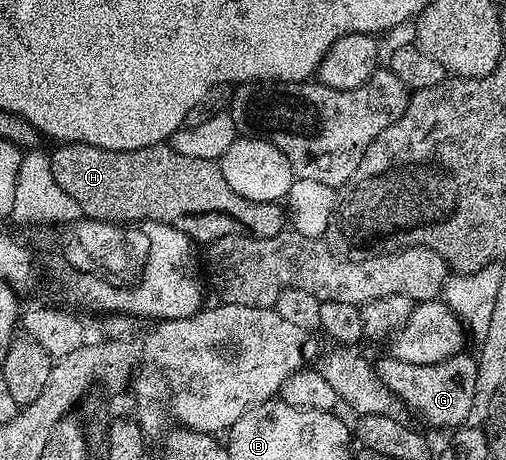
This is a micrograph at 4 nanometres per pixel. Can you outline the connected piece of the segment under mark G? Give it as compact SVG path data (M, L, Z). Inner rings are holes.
M462 351L460 353L456 353L453 357L443 359L439 363L427 363L426 365L420 365L419 363L403 363L399 359L392 357L392 355L385 355L385 358L383 358L381 362L379 360L376 362L375 368L382 384L384 384L386 388L390 389L392 393L395 394L395 396L399 400L401 400L401 404L406 410L410 409L411 412L418 413L418 415L421 416L422 419L425 420L429 425L450 425L450 427L456 427L464 422L466 415L471 411L471 403L473 402L473 396L475 395L475 379L477 378L477 357L473 355L471 355L471 357L468 357L467 354L468 352Z

